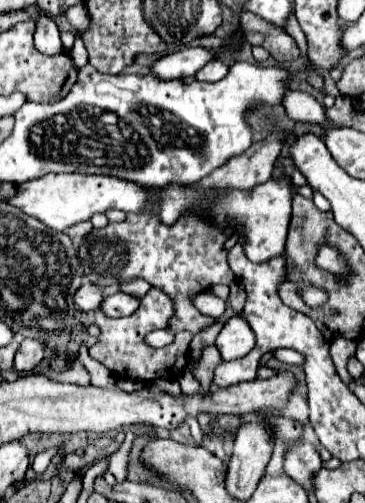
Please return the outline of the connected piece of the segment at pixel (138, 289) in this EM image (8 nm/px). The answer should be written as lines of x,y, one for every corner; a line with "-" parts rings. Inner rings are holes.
132,278
132,280
124,282
124,288
128,288
128,292
130,292
132,296
142,298
142,296
152,288
152,286
148,286
148,282
142,280
142,278

